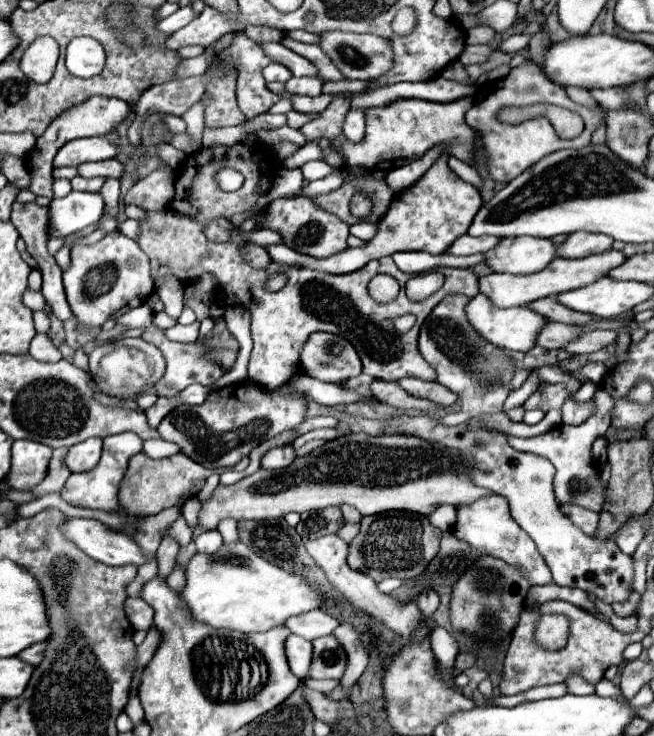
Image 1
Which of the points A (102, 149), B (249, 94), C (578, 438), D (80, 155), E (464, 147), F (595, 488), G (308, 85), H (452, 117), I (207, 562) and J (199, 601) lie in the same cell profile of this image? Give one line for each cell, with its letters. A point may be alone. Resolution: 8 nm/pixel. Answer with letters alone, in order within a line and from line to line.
A D
B
C F
E H
G
I J

